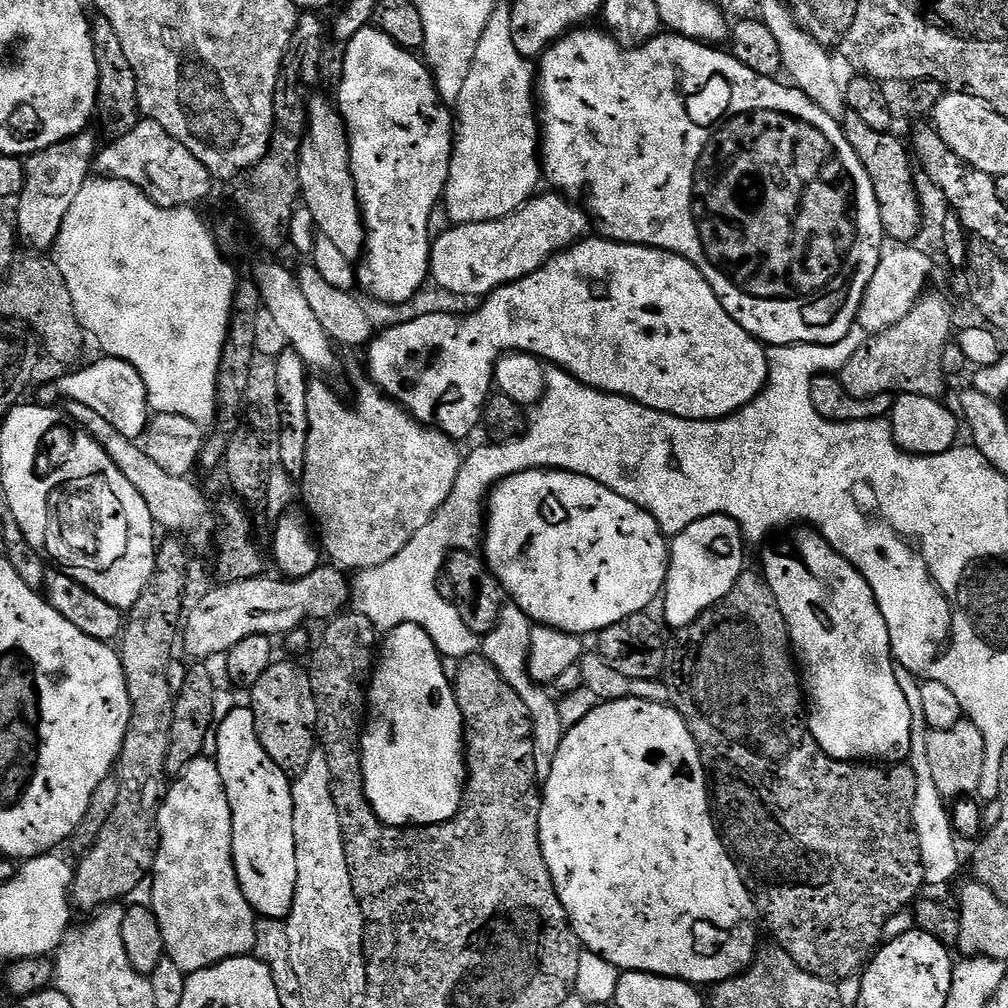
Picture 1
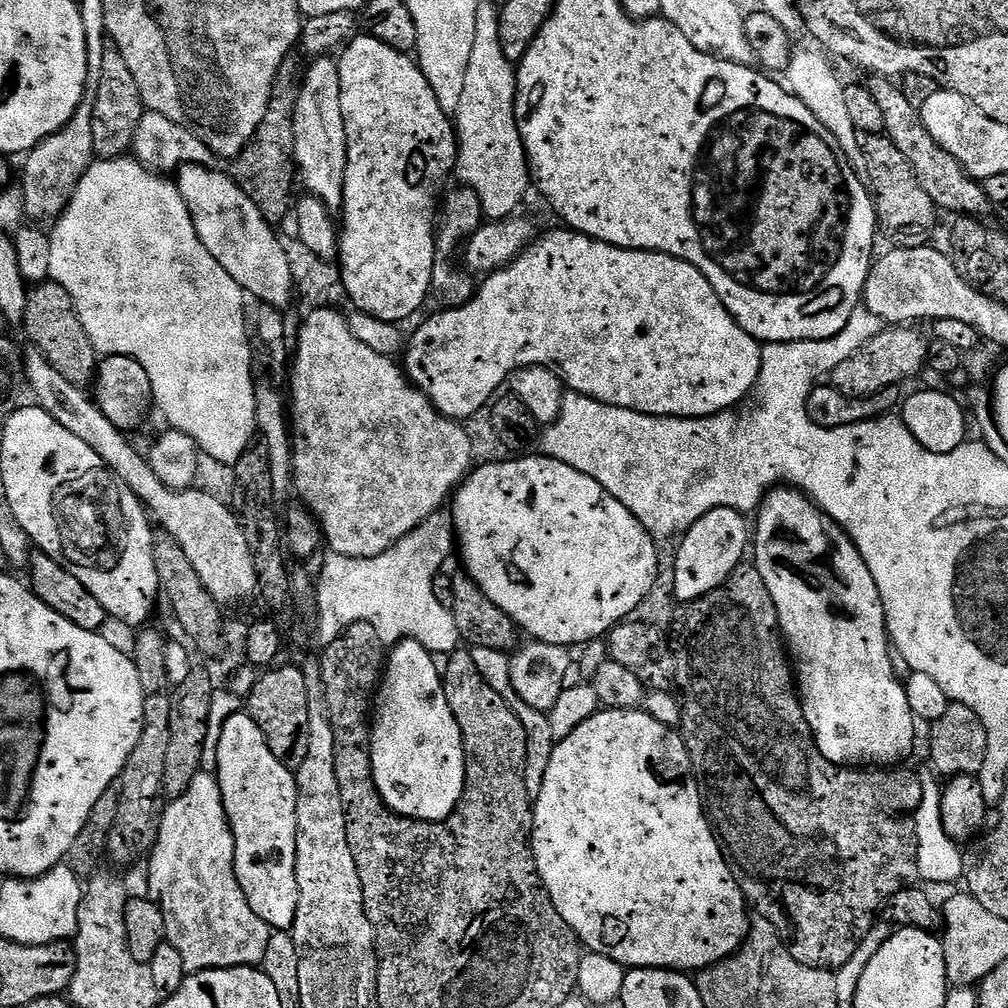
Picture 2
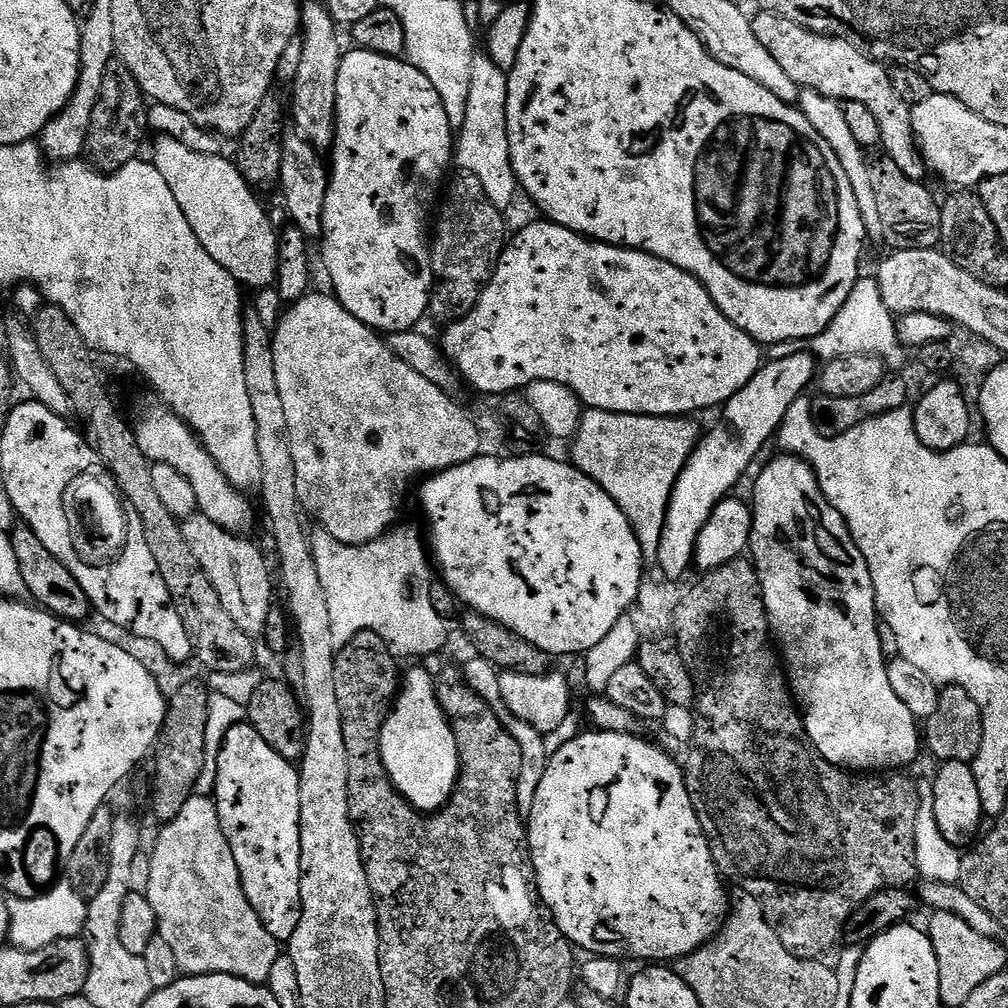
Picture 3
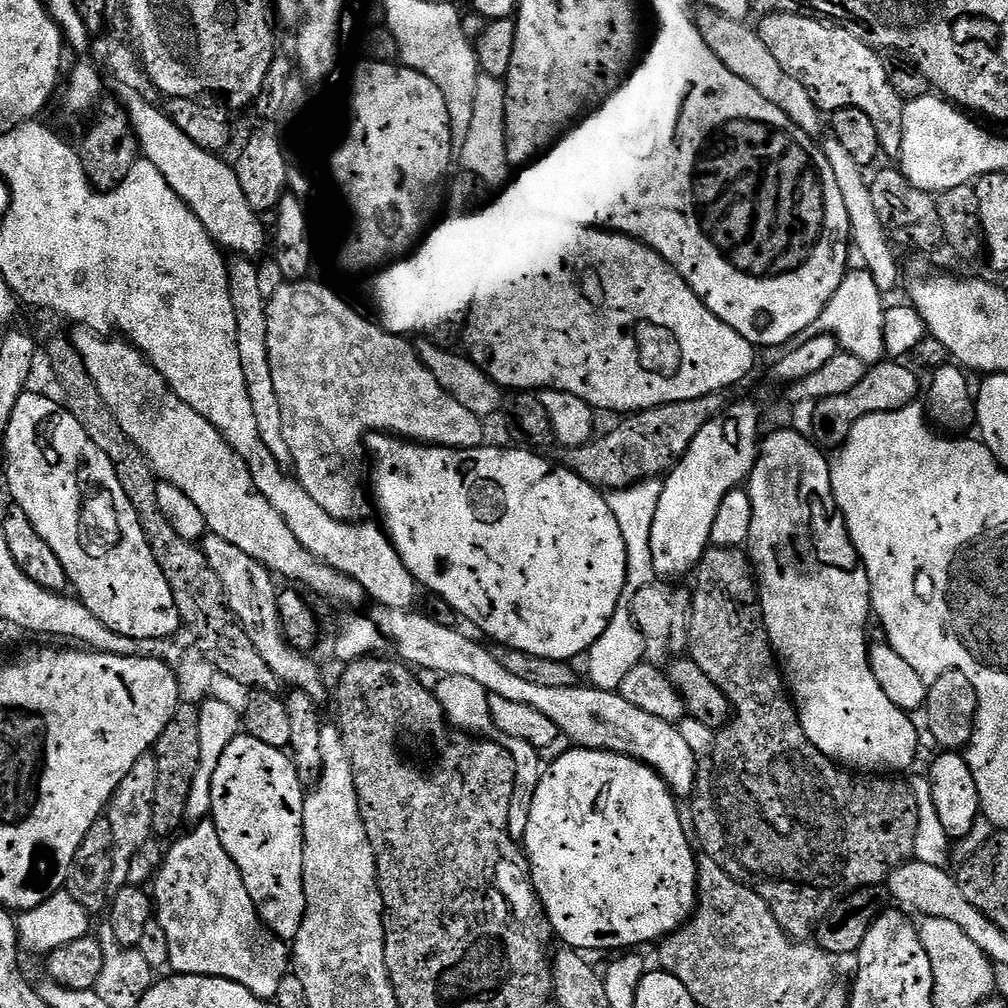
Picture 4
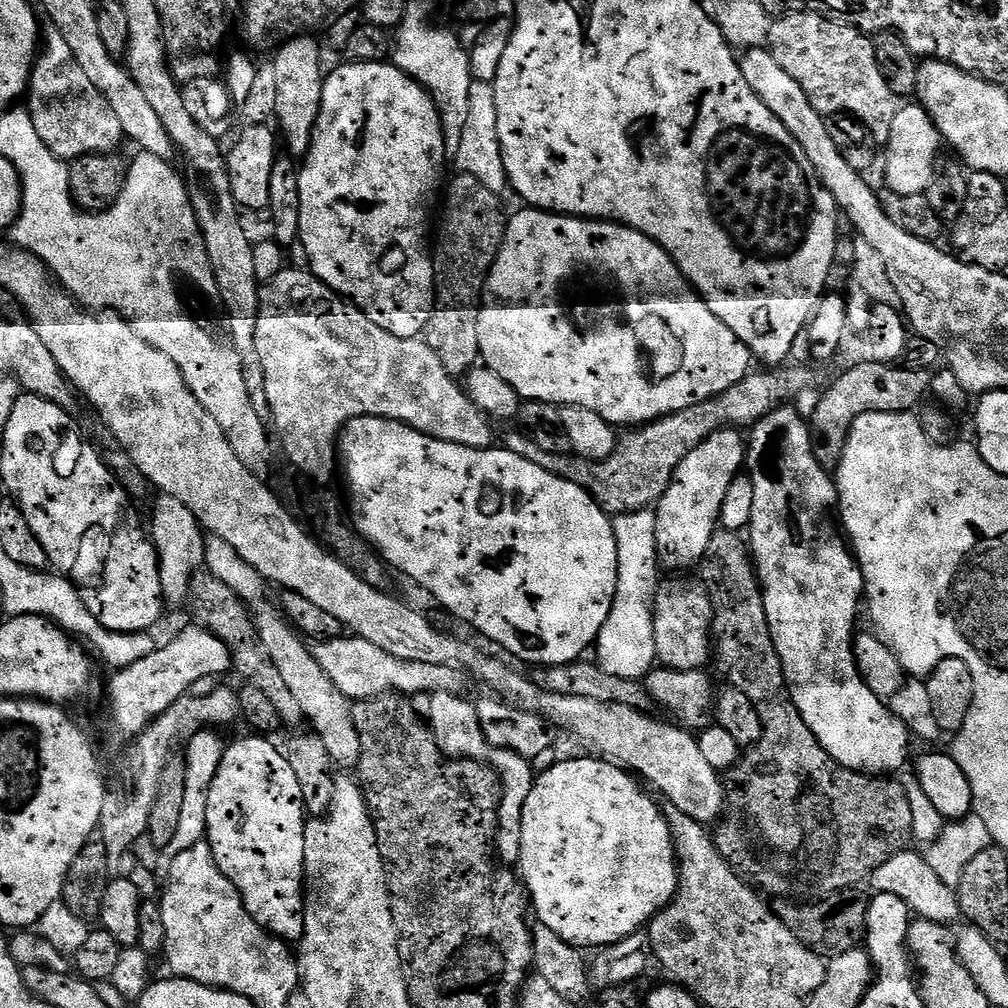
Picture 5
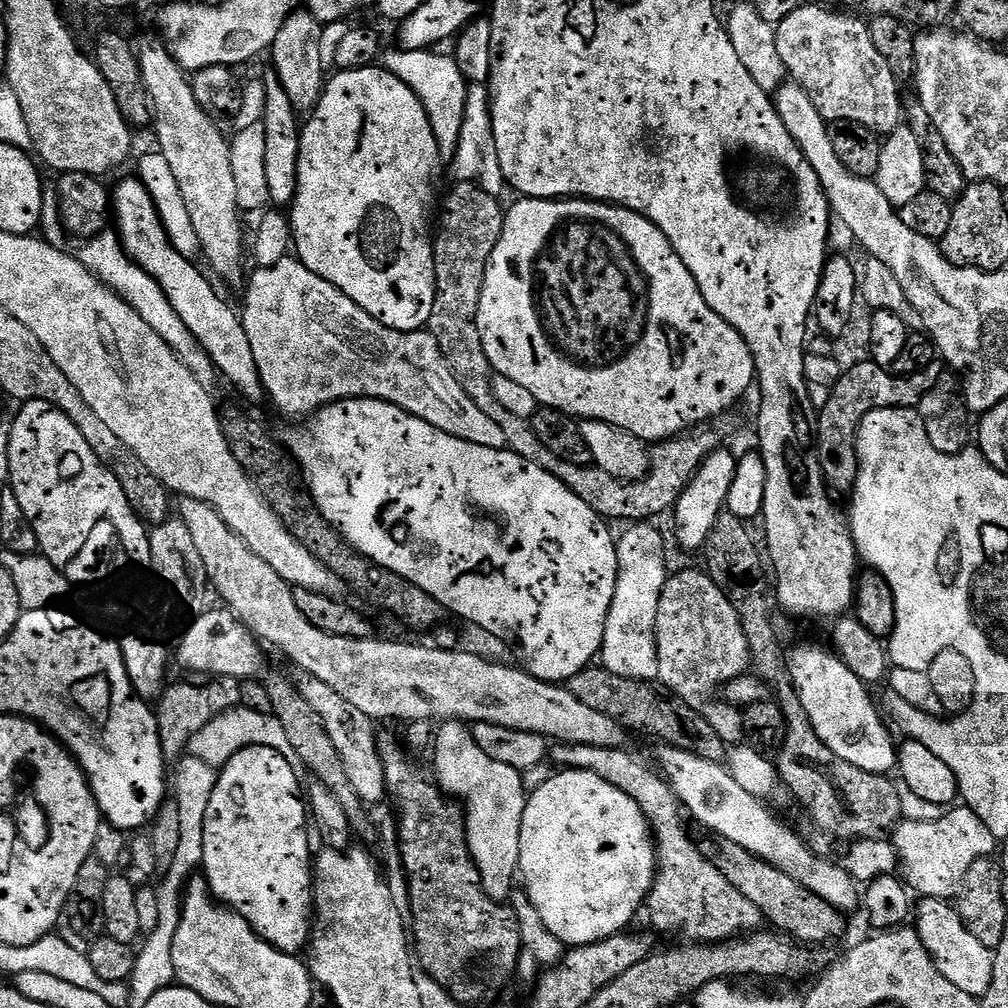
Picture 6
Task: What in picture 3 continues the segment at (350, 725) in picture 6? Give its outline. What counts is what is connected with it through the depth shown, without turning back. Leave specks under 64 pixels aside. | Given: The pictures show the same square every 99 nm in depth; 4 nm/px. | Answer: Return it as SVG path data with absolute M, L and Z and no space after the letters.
M199 514L183 521L182 527L186 543L190 545L194 558L198 558L198 566L202 566L202 570L206 570L206 578L210 578L210 586L214 586L214 590L218 590L218 598L222 598L222 606L226 610L226 614L230 614L230 618L234 618L234 622L238 622L238 630L242 630L246 635L253 638L263 637L266 618L274 607L274 600L272 600L274 576L273 573L272 576L268 573L268 560L260 553L259 546L251 544L243 535L228 532L222 526L218 526L218 522L212 522L210 518Z

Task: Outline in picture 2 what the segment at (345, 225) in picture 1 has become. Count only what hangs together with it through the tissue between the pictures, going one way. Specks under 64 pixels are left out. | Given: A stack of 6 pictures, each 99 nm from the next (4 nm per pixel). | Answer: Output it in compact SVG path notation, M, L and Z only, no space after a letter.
M316 58L307 65L302 90L294 106L294 154L303 191L321 200L327 208L343 209L348 143L346 122L342 118L340 66L335 59Z

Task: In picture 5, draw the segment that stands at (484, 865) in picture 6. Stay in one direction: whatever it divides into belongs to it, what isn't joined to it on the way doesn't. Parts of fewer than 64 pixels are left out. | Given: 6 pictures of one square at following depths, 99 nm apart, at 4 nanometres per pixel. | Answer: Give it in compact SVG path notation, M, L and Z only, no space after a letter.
M433 692L427 700L426 719L443 752L454 760L477 760L479 764L489 765L500 773L502 781L500 823L494 843L499 859L505 865L519 865L522 854L522 814L526 806L526 798L530 798L534 783L534 771L532 772L531 766L528 765L531 764L529 757L495 748L486 738L486 734L482 734L482 722L478 720L475 703L471 699L468 701L464 694Z

